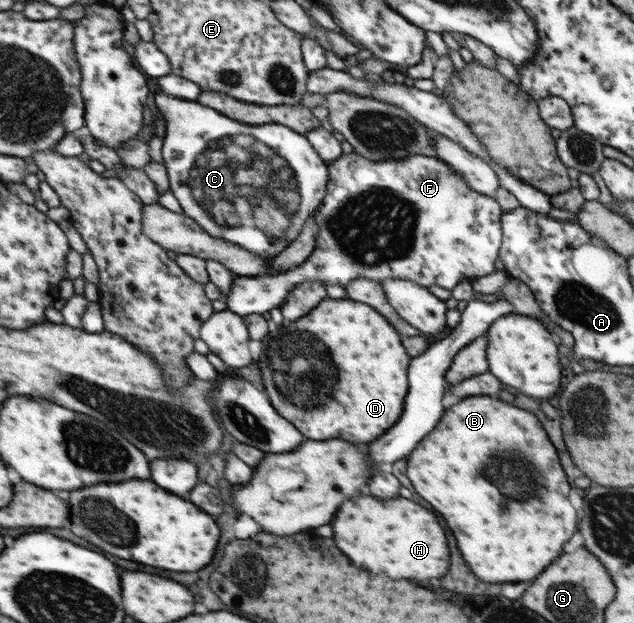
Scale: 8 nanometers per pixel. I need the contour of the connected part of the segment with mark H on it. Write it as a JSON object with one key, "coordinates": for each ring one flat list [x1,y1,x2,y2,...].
{"coordinates":[[365,494,353,496,351,500,343,502,343,508,339,508,339,516,331,520,331,530,333,530,335,544,339,544,339,548,343,548,343,552,347,552,347,556,351,556,351,560,355,560,359,568,367,568,367,572,387,574,395,580,399,578,439,578,447,572,447,566,449,566,447,544,445,544,443,530,435,522,435,516,429,510,401,496,389,498,389,500,379,500,379,498,365,496]]}

